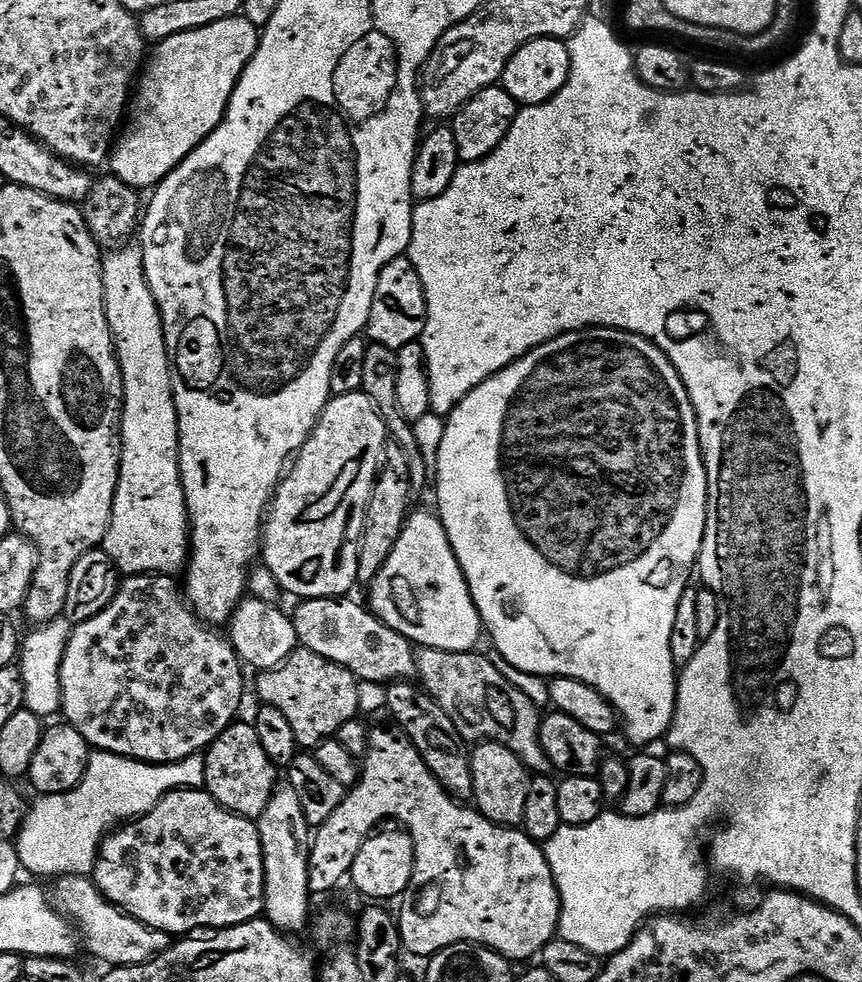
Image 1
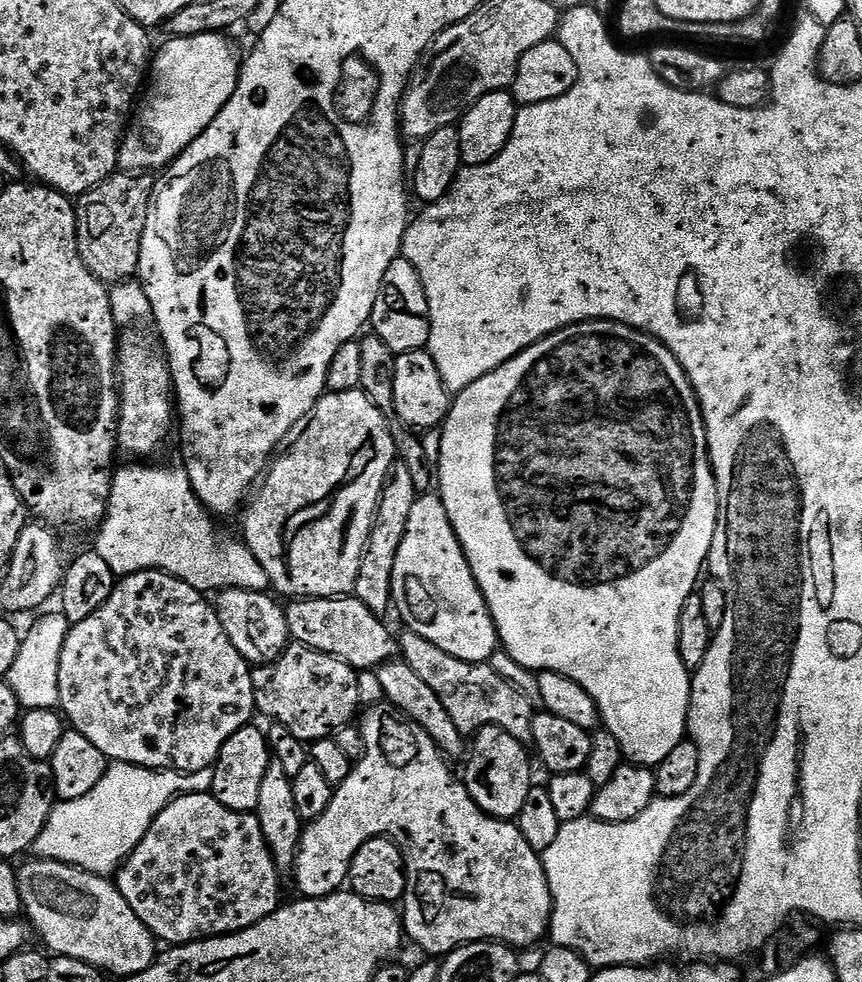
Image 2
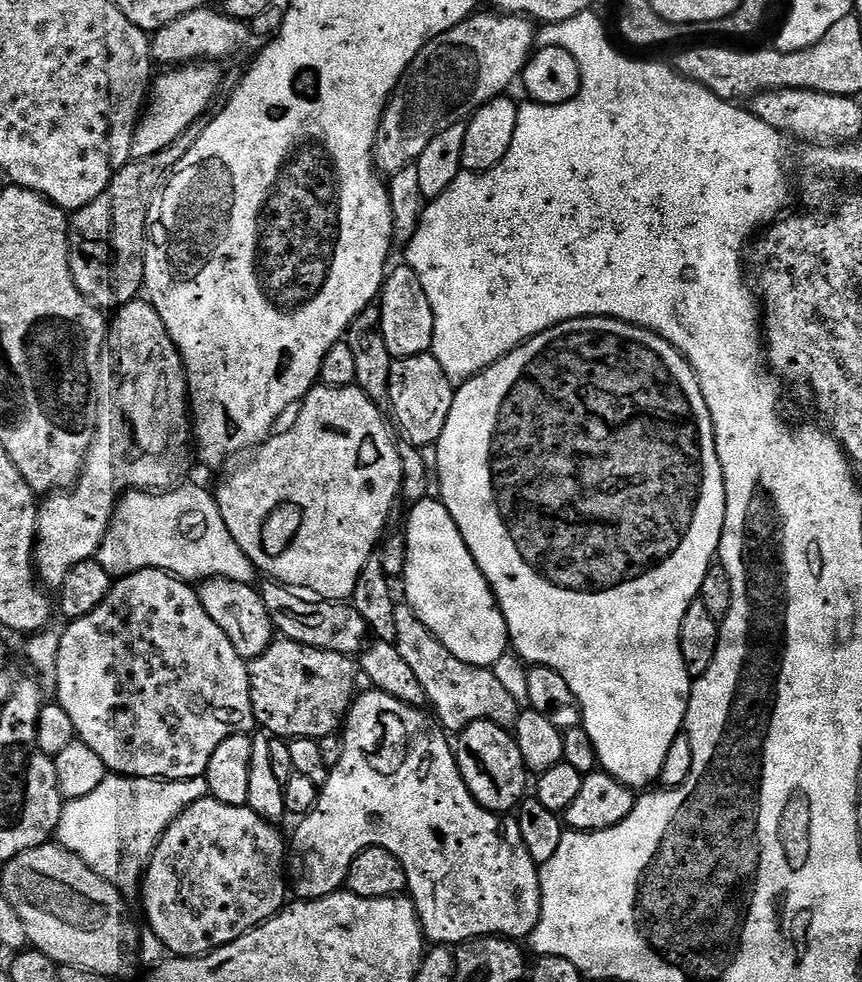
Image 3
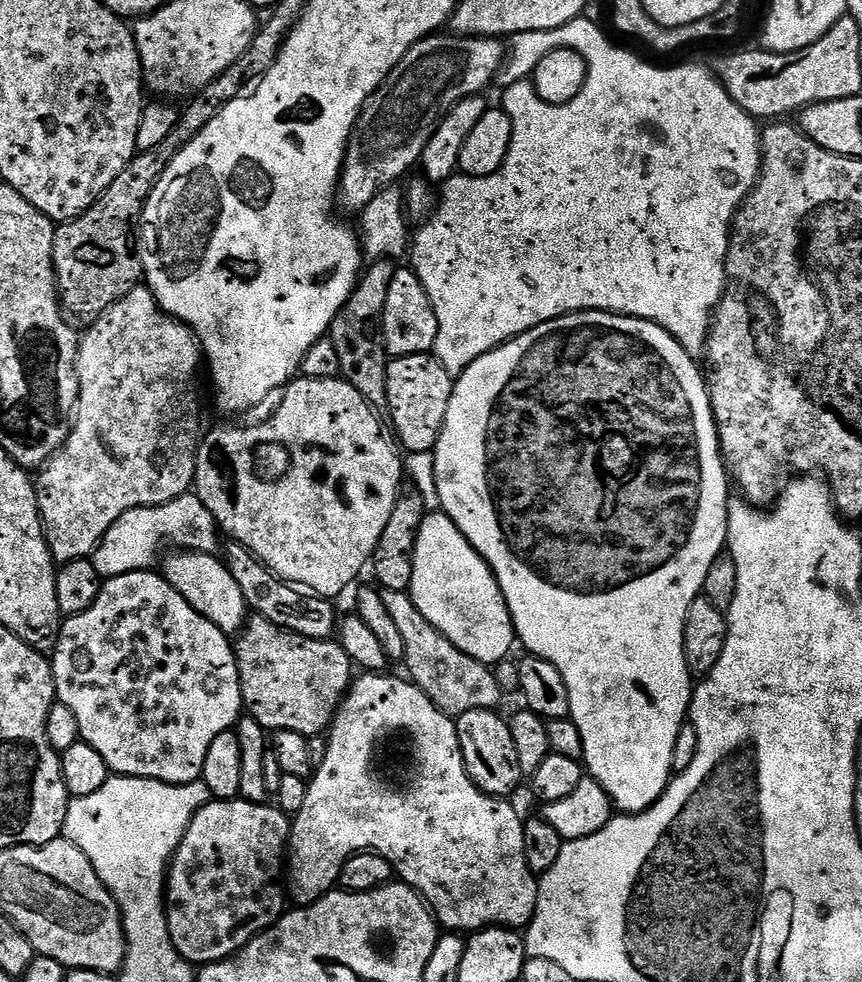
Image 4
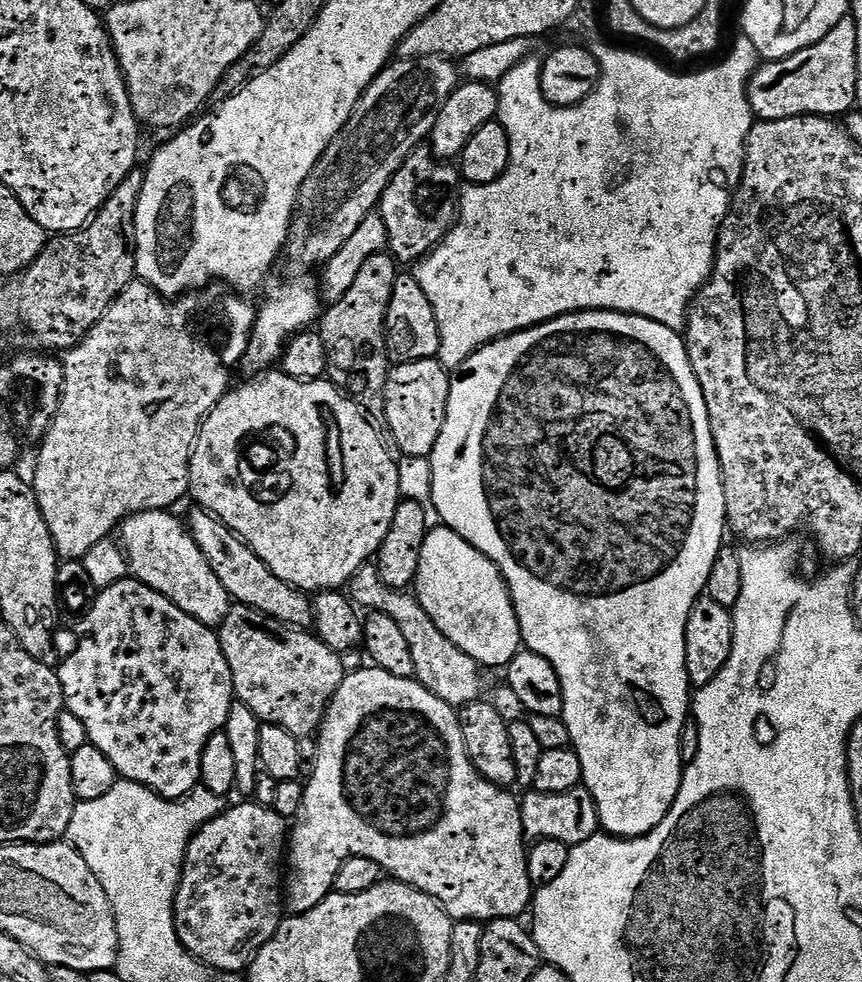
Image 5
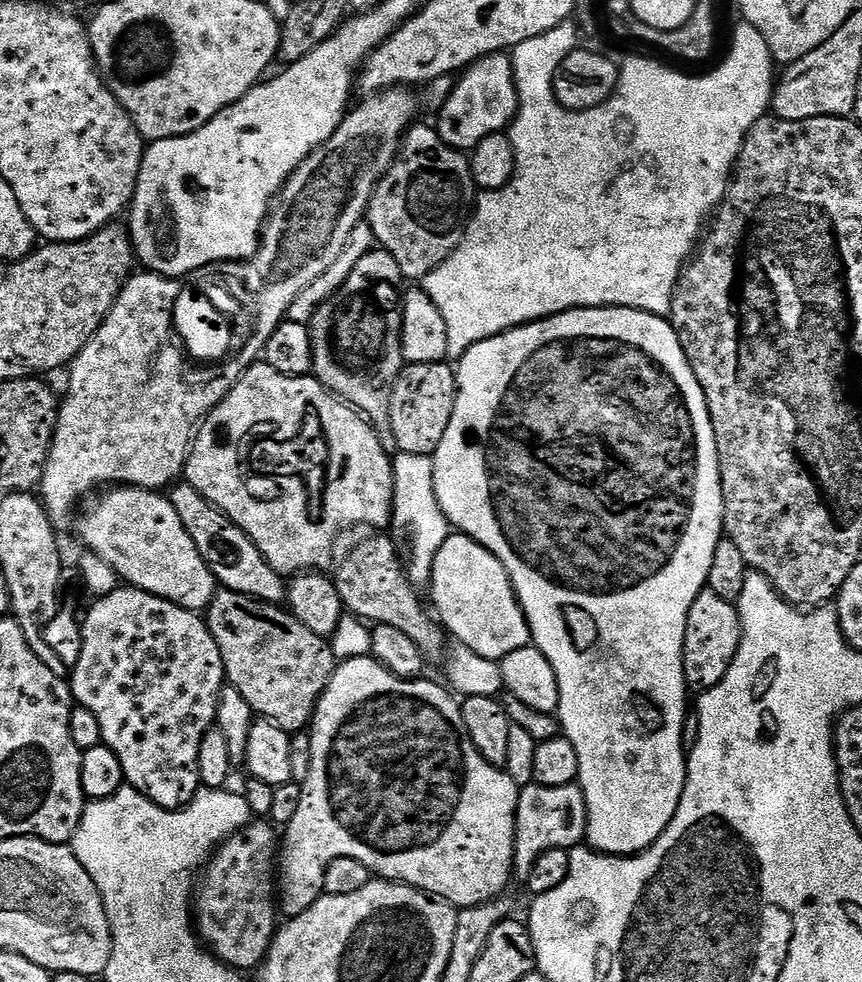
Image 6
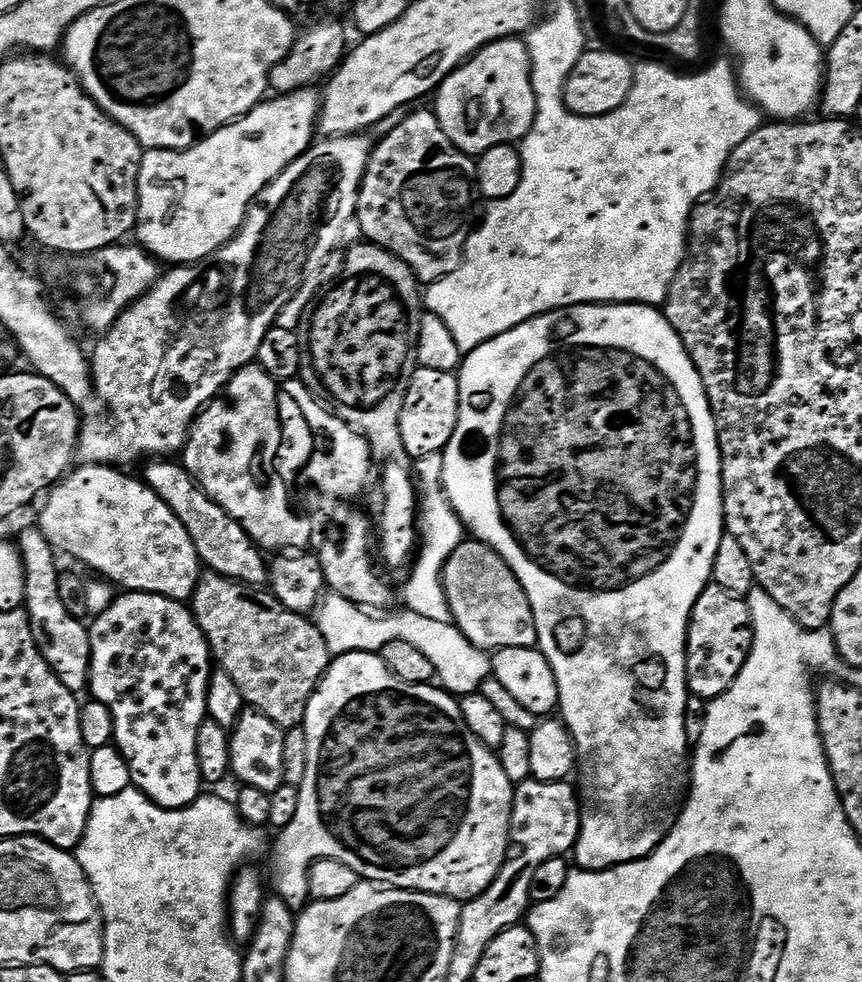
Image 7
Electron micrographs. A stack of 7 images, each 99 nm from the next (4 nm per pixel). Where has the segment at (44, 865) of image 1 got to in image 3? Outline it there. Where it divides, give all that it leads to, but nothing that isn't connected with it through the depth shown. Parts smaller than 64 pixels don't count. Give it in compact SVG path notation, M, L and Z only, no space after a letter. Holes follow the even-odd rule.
M119 774L105 775L104 781L86 798L67 801L60 815L60 825L56 828L55 839L61 848L70 850L86 866L94 870L106 882L110 882L121 893L129 894L141 887L144 869L148 867L148 860L158 846L162 834L168 824L178 818L194 802L205 799L209 795L208 782L204 776L189 780L138 780Z

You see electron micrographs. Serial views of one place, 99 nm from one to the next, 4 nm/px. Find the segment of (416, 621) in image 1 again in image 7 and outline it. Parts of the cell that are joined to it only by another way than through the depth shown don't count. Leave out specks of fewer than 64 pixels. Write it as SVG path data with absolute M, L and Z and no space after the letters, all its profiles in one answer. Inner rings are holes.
M475 538L465 539L446 564L444 589L456 627L474 642L474 646L485 650L537 647L530 598L526 598L526 590L522 590L510 566L506 566L504 559L490 545Z

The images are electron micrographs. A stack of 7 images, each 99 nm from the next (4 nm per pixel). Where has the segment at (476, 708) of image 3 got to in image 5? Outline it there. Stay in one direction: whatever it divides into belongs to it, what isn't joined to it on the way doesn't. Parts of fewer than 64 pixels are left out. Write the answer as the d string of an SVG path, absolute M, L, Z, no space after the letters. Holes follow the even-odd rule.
M365 566L359 568L352 576L350 581L350 599L353 604L368 612L381 612L389 618L394 618L398 622L398 627L402 629L402 635L410 645L410 654L414 654L415 679L420 681L420 685L430 694L442 698L451 708L465 708L467 704L475 704L481 699L480 691L484 684L480 681L481 665L477 664L470 654L466 654L422 610L422 606L417 602L415 595L411 591L405 590L399 592L382 582L379 571L375 567Z

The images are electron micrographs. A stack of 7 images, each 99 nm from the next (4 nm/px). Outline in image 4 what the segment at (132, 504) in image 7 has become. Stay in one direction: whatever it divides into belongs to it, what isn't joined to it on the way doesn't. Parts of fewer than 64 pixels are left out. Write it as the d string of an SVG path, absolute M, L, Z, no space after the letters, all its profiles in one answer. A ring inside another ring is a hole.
M176 552L172 555L162 567L164 580L170 582L170 586L178 590L178 594L182 594L182 598L186 598L186 602L190 602L190 606L202 614L202 618L214 622L214 626L218 626L225 636L232 638L243 632L250 609L223 559L207 553Z

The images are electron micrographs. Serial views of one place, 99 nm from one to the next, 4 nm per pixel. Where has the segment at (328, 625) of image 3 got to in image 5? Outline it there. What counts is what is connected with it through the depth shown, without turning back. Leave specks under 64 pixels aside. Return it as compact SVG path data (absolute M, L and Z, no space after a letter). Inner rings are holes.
M196 506L193 509L193 512L186 516L186 527L194 542L198 542L198 550L202 550L206 562L210 562L210 570L218 574L218 582L226 586L233 601L250 606L270 618L282 621L283 624L291 624L293 628L311 629L314 624L312 600L300 589L290 587L286 582L282 582L282 578L272 573L266 562L262 562L262 558L258 558L258 554L250 550L248 543L238 534L234 534L234 530L230 530L230 526L226 526L205 508Z

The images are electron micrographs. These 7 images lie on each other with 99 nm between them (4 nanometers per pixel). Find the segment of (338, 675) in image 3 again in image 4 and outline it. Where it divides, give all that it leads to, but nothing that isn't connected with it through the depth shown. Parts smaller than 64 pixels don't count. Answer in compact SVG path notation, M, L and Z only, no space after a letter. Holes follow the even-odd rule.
M252 614L245 623L244 631L239 633L235 641L234 651L244 699L244 712L256 719L265 730L272 734L282 730L294 730L294 734L315 738L319 732L324 734L331 729L336 712L343 704L354 680L352 659L335 639L315 640L299 636L296 632L287 632L286 629L280 628L265 616Z

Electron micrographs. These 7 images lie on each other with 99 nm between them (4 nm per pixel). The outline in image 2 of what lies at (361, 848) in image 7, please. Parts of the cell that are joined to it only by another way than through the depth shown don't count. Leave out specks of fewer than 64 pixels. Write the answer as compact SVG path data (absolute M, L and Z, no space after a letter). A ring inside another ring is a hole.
M372 708L359 721L360 742L362 745L362 755L359 760L352 765L352 773L346 778L346 782L335 785L332 793L330 806L326 806L324 813L318 819L311 821L303 829L300 837L300 850L296 853L294 873L296 872L296 888L300 891L301 897L310 900L323 900L326 896L331 896L333 892L341 891L342 885L348 878L348 867L352 865L352 854L354 843L352 844L352 832L368 832L364 834L383 834L389 837L400 847L400 852L404 856L404 866L408 869L408 885L404 891L402 901L402 923L407 939L413 940L424 952L429 952L429 957L443 958L456 948L461 948L463 944L479 944L481 942L499 942L511 946L513 949L528 948L531 944L536 944L540 939L547 937L552 923L552 891L546 878L544 861L541 853L535 852L522 838L519 823L511 820L499 820L493 816L487 816L479 806L470 798L468 787L464 785L463 779L458 778L448 769L448 764L444 761L444 756L440 753L441 745L432 739L426 730L422 730L412 720L405 720L403 716L395 711L384 708Z

